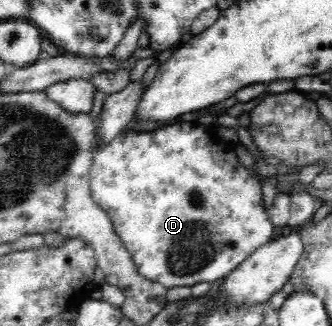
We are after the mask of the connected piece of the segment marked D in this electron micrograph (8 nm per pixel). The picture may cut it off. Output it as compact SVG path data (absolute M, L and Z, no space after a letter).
M179 122L168 124L150 131L135 131L134 128L123 130L117 138L114 138L105 148L99 149L93 158L92 170L90 173L90 192L93 201L96 202L112 221L113 230L122 241L123 247L127 249L133 265L139 271L139 275L157 281L166 289L175 286L193 286L198 282L215 282L219 278L233 272L237 265L240 265L255 249L261 245L273 242L272 236L274 227L268 217L268 211L263 203L263 192L260 182L252 177L247 169L241 166L236 154L233 152L233 145L222 142L216 137L216 132L205 131L198 123Z

